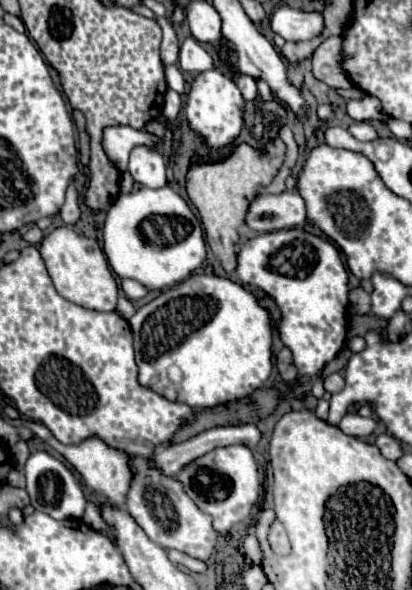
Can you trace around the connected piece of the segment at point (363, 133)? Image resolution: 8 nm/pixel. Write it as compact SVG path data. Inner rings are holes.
M353 123L349 127L349 131L353 133L353 137L357 137L361 141L373 141L373 139L377 139L377 133L375 133L375 129L369 123Z

